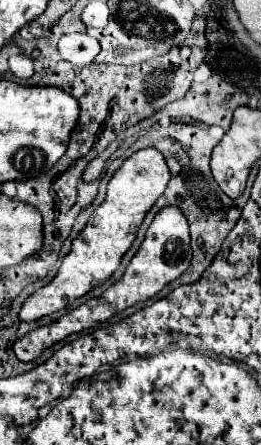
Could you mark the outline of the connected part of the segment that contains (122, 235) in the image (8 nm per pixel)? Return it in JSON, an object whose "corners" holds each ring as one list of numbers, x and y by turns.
{"corners":[[142,148,128,156,122,162,122,166,112,174,104,202,94,210,86,226,72,240,72,248,64,256,58,274,52,278,50,284,38,288,32,296,28,296,22,302,22,308,18,312,20,320,32,322,46,314,64,310,68,302,74,302,76,298,88,294,92,290,92,282,94,284,106,282,120,266,120,260,124,252,130,248,132,240,136,238,136,232,146,212,156,202,156,198,160,198,168,180,170,170,164,162,164,156,156,148]]}

